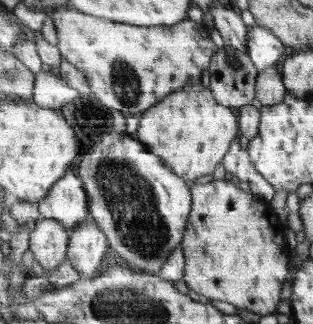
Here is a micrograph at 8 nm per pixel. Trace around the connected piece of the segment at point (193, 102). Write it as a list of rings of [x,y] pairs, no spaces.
[[[202,84],[185,86],[174,93],[168,94],[160,103],[153,105],[150,110],[140,117],[140,128],[137,138],[143,142],[153,154],[158,154],[171,170],[193,184],[195,180],[213,174],[217,167],[223,163],[231,144],[240,137],[239,114],[229,106],[223,106],[215,98],[214,91]]]

